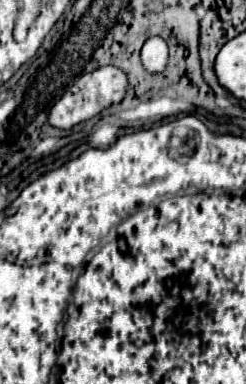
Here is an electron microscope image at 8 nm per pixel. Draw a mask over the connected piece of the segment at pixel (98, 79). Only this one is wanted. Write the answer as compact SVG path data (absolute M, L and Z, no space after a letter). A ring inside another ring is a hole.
M105 65L105 67L99 67L99 69L91 71L91 73L85 73L51 107L47 123L53 125L53 127L59 127L59 129L69 129L69 127L77 125L81 121L91 119L93 115L97 115L105 107L109 107L113 103L119 103L123 99L123 95L125 95L125 89L127 89L127 77L125 77L125 73L121 69L117 69L113 65Z

